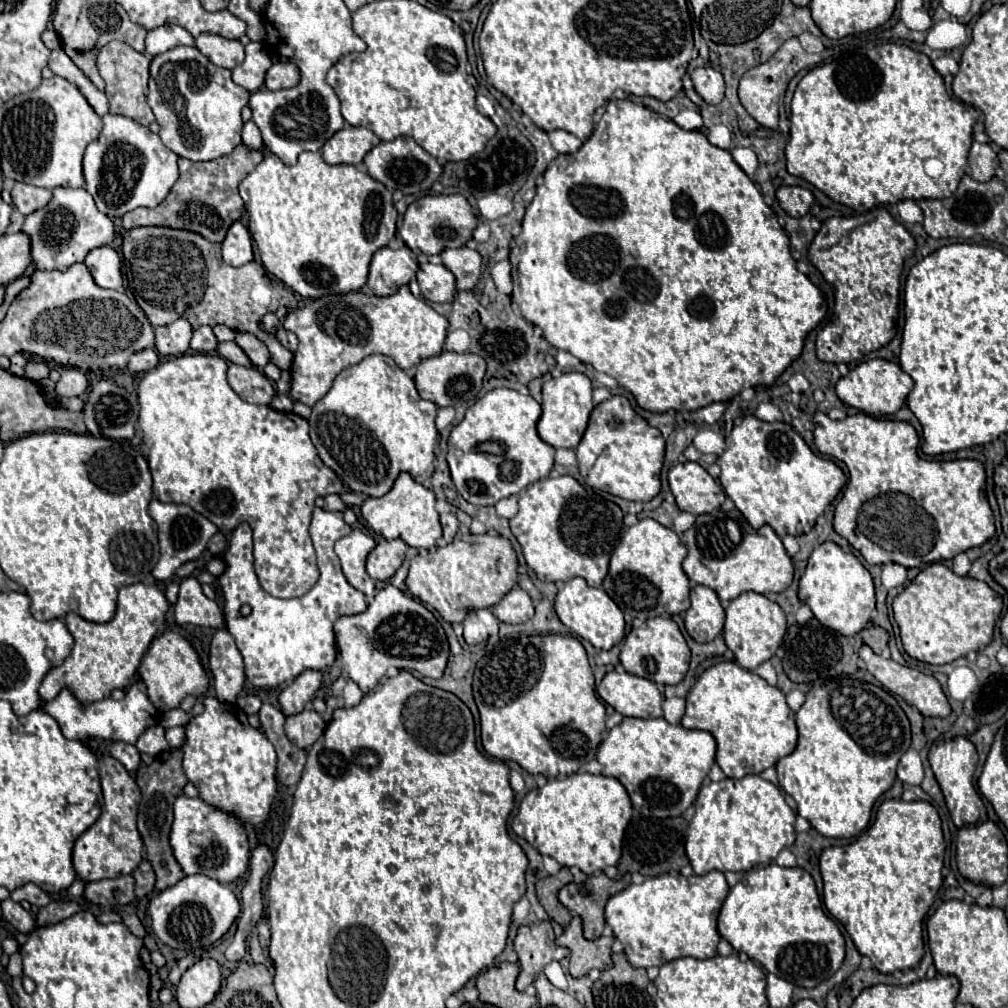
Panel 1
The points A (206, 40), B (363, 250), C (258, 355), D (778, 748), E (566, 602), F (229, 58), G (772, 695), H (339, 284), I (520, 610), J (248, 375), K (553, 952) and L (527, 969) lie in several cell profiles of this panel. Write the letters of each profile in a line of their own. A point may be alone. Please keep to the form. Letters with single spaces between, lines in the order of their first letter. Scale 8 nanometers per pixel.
A F
B H
C
D G
E
I
J
K L

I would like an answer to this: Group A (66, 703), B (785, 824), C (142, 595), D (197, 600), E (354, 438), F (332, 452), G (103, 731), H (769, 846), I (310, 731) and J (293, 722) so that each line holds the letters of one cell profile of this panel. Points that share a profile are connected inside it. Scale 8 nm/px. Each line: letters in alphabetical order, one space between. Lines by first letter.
A G
B H
C
D
E F
I J

